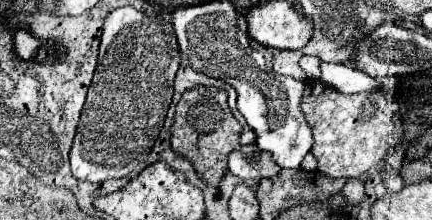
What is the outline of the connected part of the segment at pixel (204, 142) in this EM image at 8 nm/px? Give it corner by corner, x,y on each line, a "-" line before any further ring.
194,87
188,89
180,103
176,105
174,123
172,123
172,149
192,161
196,173
202,177
206,185
218,185
222,175
226,173
226,157
230,151
240,147
240,131
242,125
232,115
226,103
226,91
214,87

